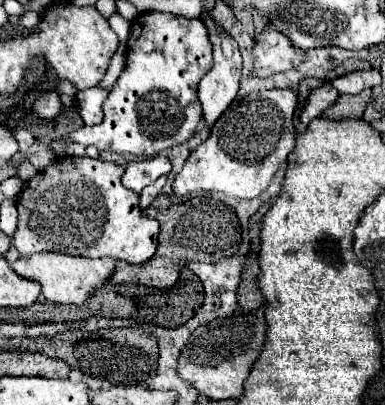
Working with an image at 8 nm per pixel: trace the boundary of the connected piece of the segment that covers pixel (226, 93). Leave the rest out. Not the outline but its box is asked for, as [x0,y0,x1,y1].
[199,18,241,130]

